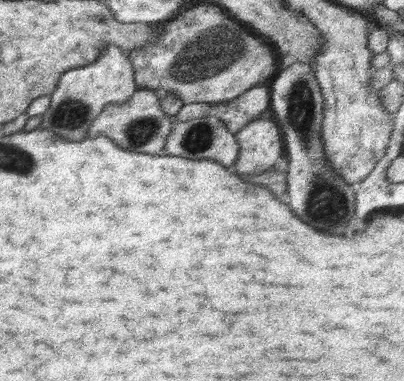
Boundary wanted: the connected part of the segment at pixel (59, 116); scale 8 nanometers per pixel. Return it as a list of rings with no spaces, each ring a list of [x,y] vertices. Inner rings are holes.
[[[106,45],[99,52],[99,57],[87,65],[62,74],[57,87],[50,95],[50,106],[42,114],[39,129],[50,130],[64,140],[80,142],[87,139],[89,126],[106,105],[122,104],[138,89],[135,85],[132,63],[119,46]]]

